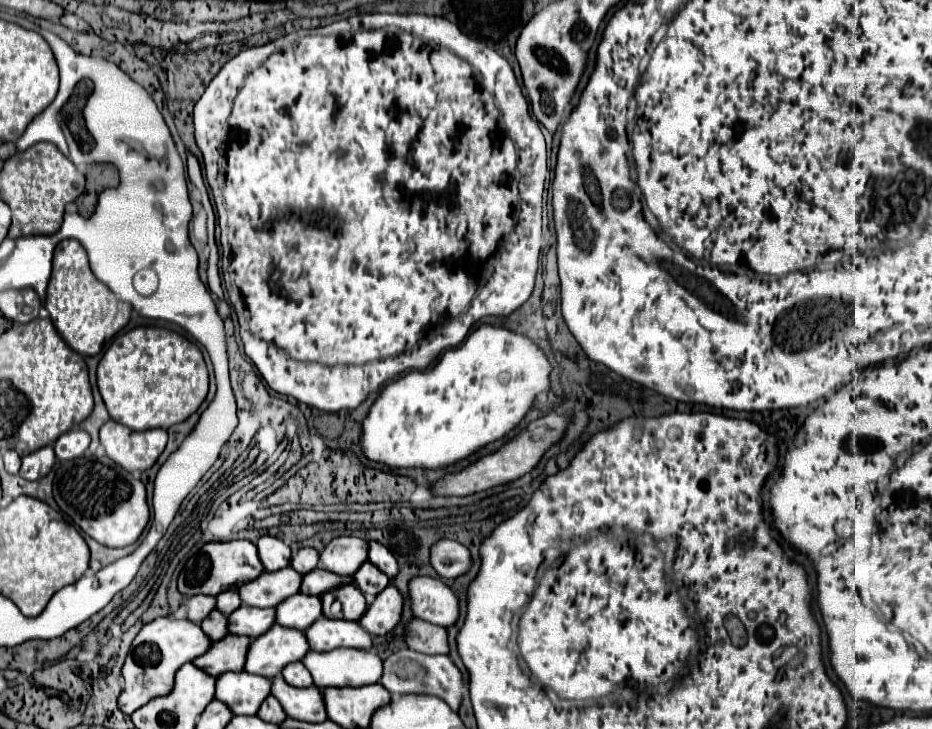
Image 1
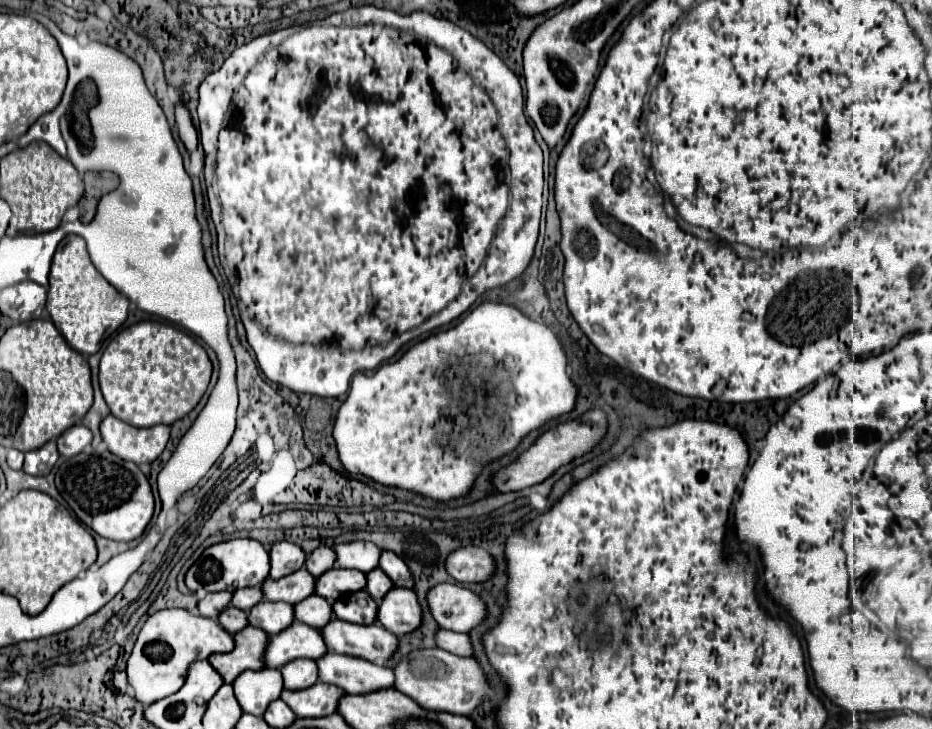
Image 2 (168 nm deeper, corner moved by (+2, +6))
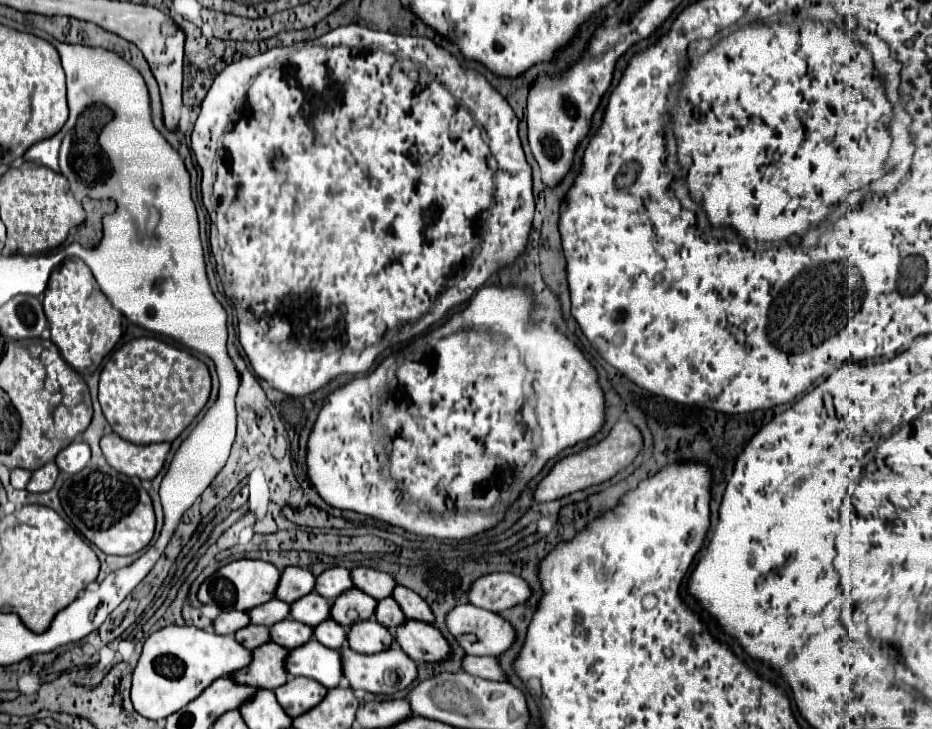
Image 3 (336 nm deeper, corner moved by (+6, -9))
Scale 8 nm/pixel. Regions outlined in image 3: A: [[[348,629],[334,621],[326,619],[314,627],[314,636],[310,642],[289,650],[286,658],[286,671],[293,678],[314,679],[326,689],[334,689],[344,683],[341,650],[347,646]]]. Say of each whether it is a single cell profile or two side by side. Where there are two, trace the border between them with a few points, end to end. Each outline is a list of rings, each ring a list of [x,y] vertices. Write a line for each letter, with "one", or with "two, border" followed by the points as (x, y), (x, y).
A: two, border (312, 638), (317, 639), (326, 646), (340, 650)

